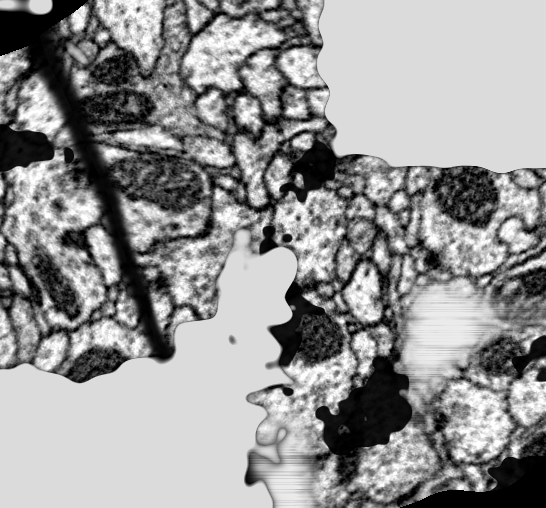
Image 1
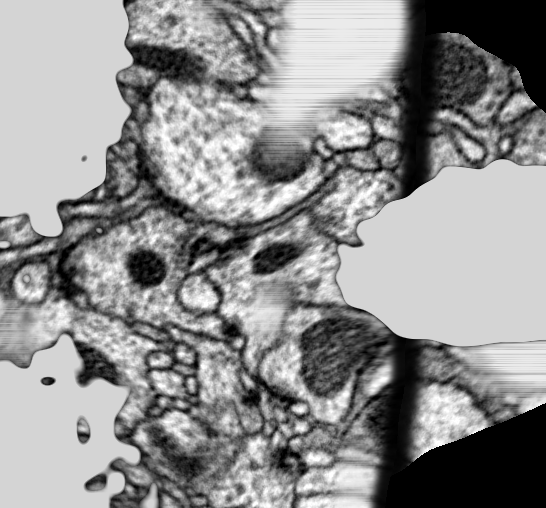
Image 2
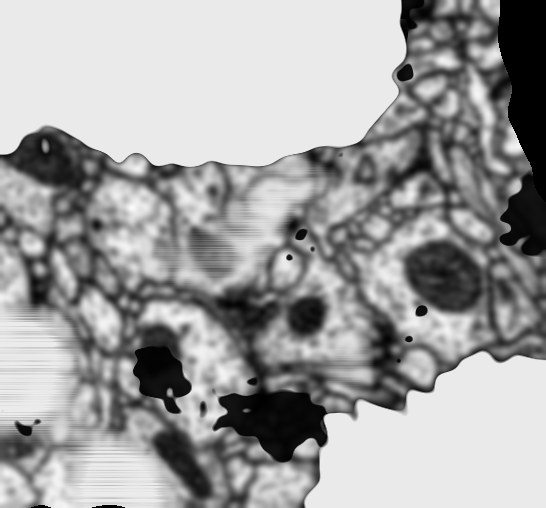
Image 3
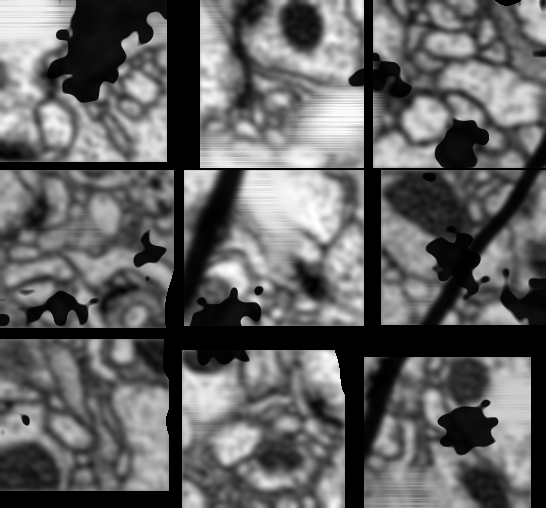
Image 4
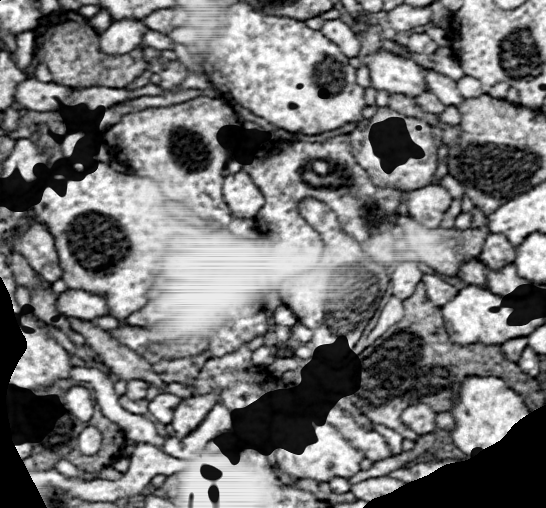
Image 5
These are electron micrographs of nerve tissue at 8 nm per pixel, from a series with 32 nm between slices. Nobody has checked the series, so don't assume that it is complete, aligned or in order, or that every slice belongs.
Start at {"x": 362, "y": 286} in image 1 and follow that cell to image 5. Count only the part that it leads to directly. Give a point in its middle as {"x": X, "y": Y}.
{"x": 404, "y": 77}

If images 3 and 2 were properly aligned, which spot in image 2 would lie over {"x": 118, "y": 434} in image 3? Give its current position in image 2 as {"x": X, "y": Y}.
{"x": 240, "y": 41}

